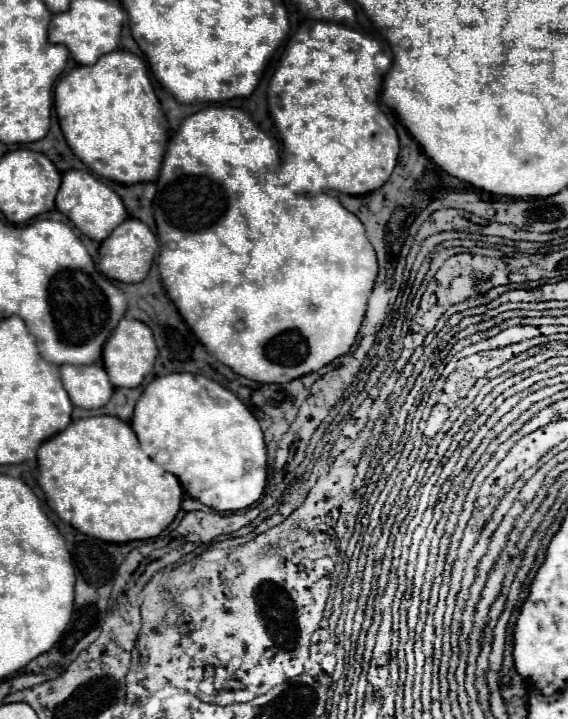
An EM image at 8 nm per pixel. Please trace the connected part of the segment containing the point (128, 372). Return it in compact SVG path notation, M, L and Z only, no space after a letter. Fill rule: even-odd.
M122 319L118 327L114 329L112 337L108 339L108 343L104 345L102 361L104 361L104 369L114 387L132 389L132 387L138 387L144 381L144 377L152 371L156 355L158 355L158 349L156 349L150 327L136 319Z

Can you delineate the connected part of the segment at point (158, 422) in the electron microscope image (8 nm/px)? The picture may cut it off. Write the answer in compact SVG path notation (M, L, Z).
M170 373L156 377L138 399L130 425L142 449L152 451L150 457L156 455L156 451L168 453L164 469L180 481L182 489L192 499L198 499L216 511L240 511L254 505L262 497L268 473L266 445L260 423L232 391L224 389L216 381L194 373Z

